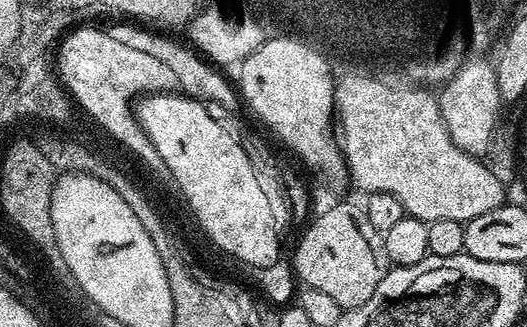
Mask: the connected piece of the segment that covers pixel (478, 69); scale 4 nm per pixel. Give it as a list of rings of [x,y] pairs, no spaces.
[[[465,58],[452,78],[440,87],[438,102],[442,121],[446,125],[446,133],[450,133],[450,141],[465,155],[480,157],[485,154],[490,139],[498,128],[500,119],[499,81],[496,78],[495,66],[484,59]]]

